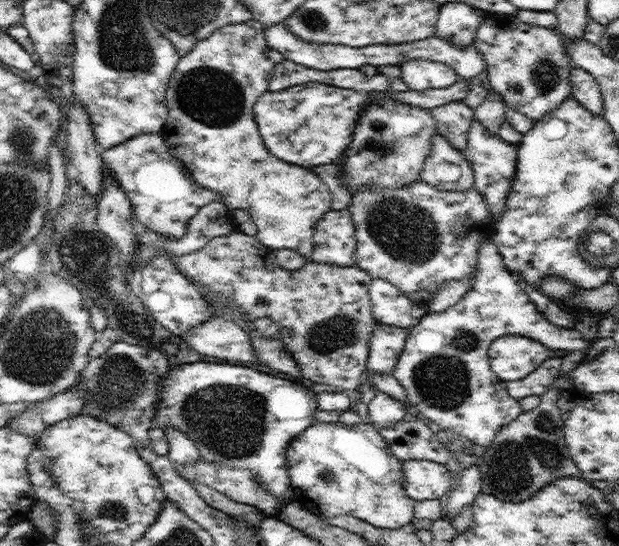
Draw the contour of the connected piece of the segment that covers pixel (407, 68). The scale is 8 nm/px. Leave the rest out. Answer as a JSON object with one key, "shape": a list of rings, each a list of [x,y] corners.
{"shape":[[[406,60],[400,62],[400,78],[412,90],[441,89],[454,84],[459,76],[457,72],[442,64],[428,60]]]}

